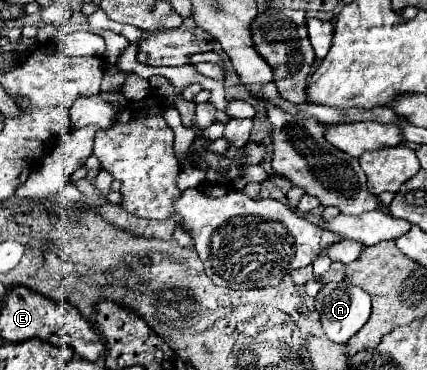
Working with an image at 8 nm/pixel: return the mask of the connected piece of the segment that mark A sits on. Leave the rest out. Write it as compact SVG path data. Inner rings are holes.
M328 283L316 295L320 323L334 343L346 343L370 317L370 295L346 283Z

